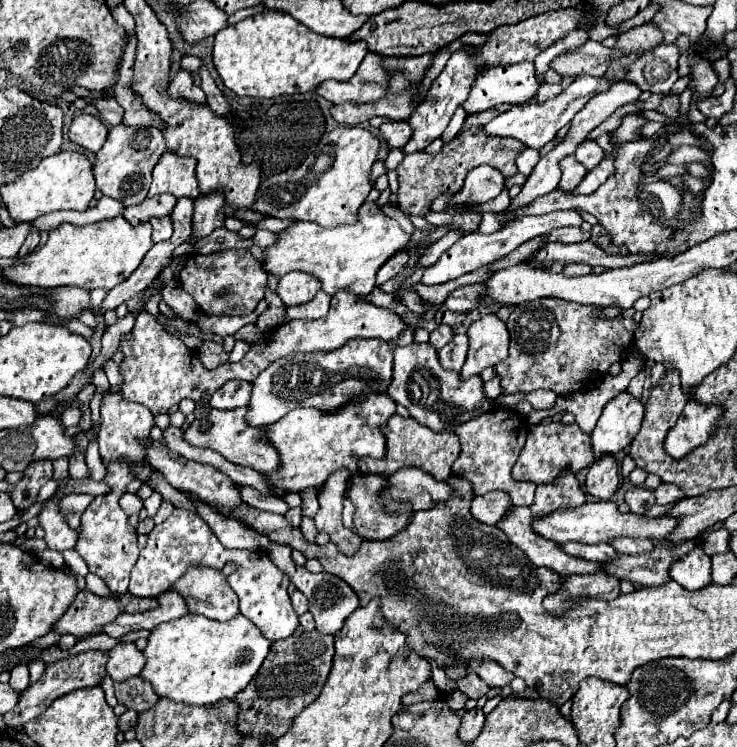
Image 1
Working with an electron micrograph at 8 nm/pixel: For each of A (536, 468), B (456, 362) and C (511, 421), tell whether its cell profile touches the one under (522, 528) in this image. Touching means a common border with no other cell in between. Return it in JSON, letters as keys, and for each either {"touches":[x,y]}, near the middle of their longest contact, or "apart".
{"A":"apart","B":"apart","C":{"touches":[521,505]}}

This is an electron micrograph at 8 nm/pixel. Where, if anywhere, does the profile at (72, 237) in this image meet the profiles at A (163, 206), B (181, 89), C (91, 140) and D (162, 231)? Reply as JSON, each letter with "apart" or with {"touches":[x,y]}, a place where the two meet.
{"A":{"touches":[132,223]},"B":"apart","C":"apart","D":{"touches":[151,232]}}

